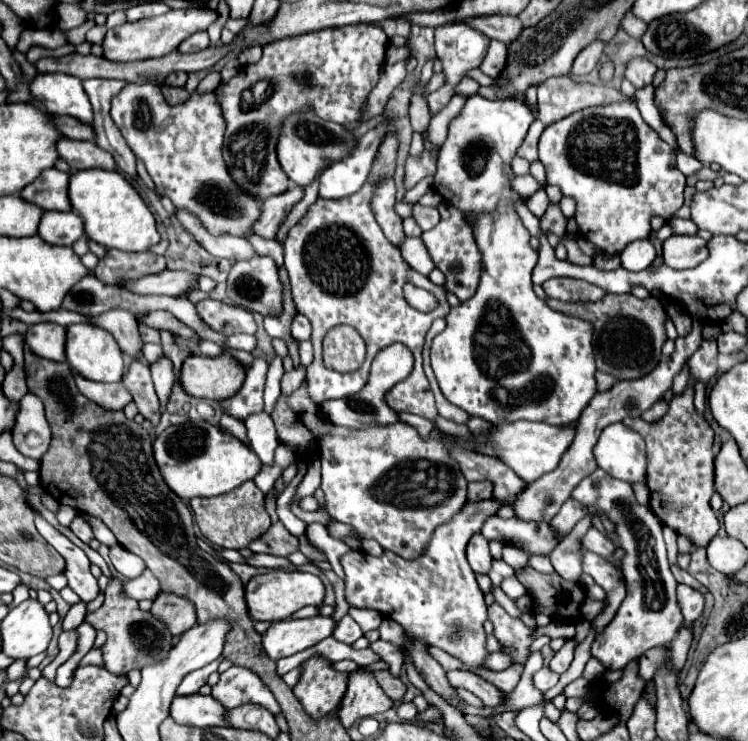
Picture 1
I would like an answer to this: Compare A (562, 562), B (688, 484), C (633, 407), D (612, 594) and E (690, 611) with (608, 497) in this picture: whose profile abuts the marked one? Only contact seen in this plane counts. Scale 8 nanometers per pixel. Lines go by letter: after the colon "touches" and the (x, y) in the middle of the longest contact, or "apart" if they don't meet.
A: touches (594, 507)
B: touches (654, 515)
C: touches (581, 480)
D: touches (620, 602)
E: touches (678, 607)

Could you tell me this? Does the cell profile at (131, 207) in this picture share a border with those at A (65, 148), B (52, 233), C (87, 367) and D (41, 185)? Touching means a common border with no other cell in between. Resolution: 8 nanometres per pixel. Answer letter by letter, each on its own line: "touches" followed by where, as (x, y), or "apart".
A: touches (95, 167)
B: touches (81, 218)
C: apart
D: touches (68, 192)

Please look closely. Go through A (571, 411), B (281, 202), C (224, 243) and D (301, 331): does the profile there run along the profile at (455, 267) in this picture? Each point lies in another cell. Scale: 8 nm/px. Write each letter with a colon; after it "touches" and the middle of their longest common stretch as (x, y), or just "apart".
A: touches (482, 262)
B: apart
C: apart
D: apart

